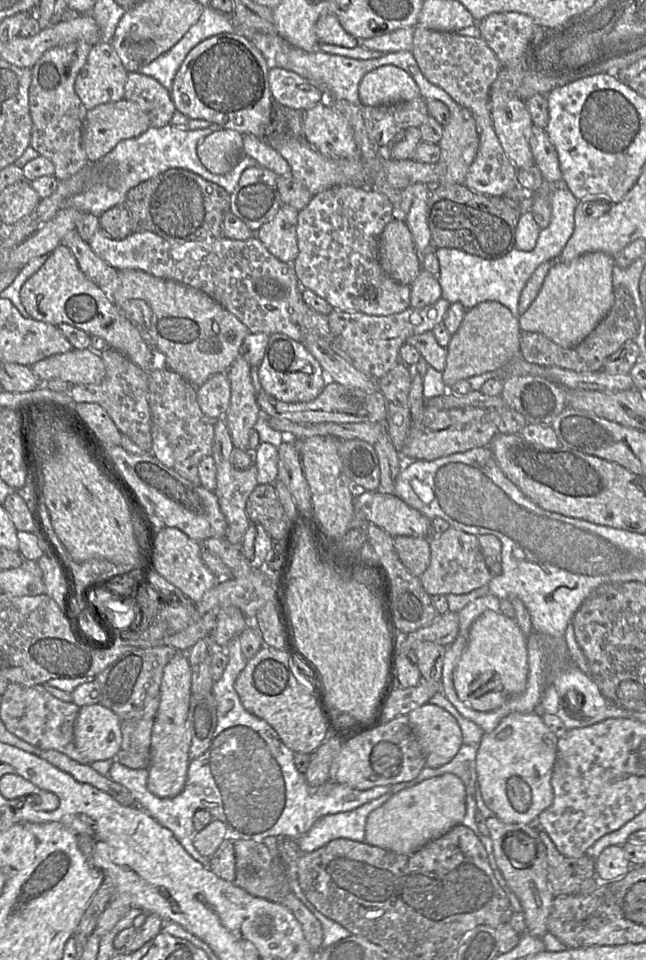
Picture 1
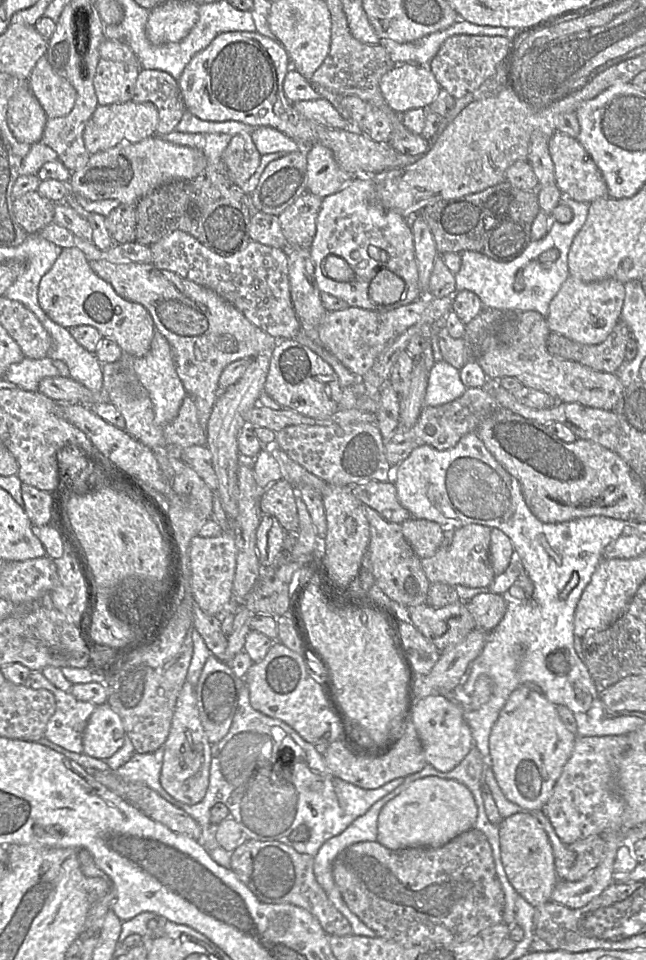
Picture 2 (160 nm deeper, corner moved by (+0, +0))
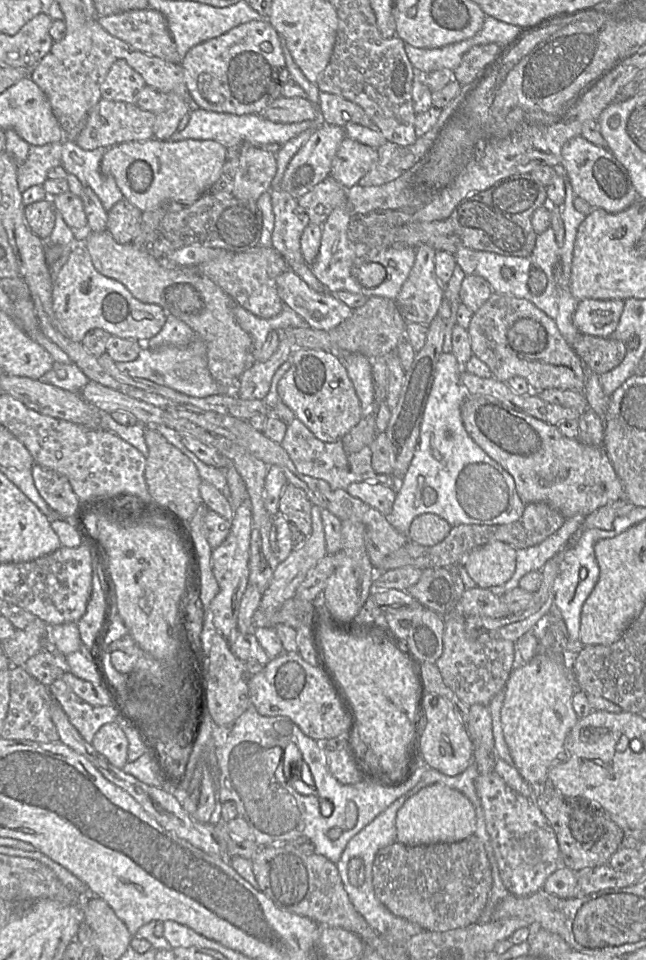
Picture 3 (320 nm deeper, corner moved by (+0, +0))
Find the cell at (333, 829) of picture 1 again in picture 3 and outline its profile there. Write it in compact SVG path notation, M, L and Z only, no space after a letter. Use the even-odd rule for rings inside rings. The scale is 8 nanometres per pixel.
M408 794L399 797L370 824L356 834L349 841L341 858L336 863L344 889L356 911L384 939L401 944L411 936L418 934L422 929L404 918L393 915L376 897L373 887L373 863L377 852L381 848L396 842L396 816L407 800Z

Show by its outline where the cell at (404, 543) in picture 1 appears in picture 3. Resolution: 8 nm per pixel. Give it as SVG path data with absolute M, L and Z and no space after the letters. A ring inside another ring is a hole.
M425 513L412 521L408 541L422 546L434 546L446 538L451 528L452 526L437 514Z

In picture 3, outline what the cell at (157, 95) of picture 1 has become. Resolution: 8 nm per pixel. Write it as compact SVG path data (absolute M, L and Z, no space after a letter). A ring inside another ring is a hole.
M146 85L136 104L155 115L155 135L159 140L169 140L178 131L181 119L190 113L192 103L177 94L166 93Z

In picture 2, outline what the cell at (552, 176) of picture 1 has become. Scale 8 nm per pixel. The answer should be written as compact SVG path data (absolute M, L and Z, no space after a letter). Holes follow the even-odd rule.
M555 132L548 139L548 150L554 165L556 186L561 193L587 204L600 198L609 198L607 185L600 170L577 139Z

